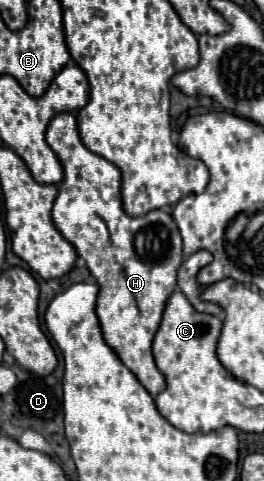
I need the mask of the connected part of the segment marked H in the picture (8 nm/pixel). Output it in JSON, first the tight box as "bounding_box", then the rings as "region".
{"bounding_box":[46,113,182,395],"region":[[[60,113],[50,121],[48,131],[46,131],[46,141],[52,147],[52,151],[58,155],[64,167],[64,181],[58,185],[60,193],[52,209],[54,225],[76,247],[78,255],[86,261],[90,273],[98,281],[100,293],[98,293],[98,303],[96,303],[96,315],[100,319],[104,339],[118,353],[122,363],[138,377],[138,381],[146,387],[146,391],[150,395],[158,395],[166,387],[166,379],[154,363],[152,339],[162,321],[162,295],[164,295],[164,307],[166,307],[168,297],[176,289],[176,273],[182,263],[180,231],[172,215],[162,209],[150,211],[148,215],[142,215],[142,217],[130,217],[124,211],[122,197],[120,197],[120,187],[122,187],[120,169],[114,163],[106,161],[104,157],[84,147],[78,133],[76,117],[72,113]]]}

